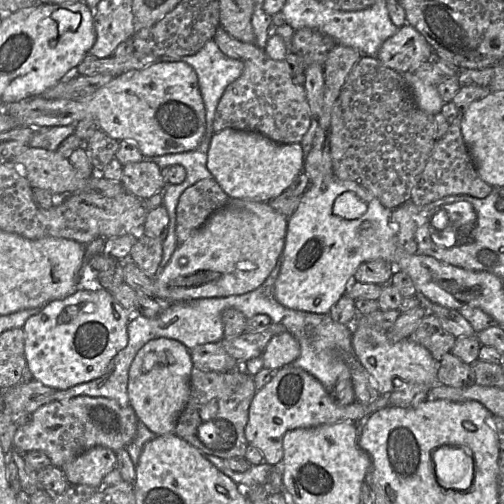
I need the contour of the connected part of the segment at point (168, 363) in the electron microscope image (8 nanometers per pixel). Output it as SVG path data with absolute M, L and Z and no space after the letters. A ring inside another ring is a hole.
M161 337L150 340L137 352L129 369L130 406L138 419L155 435L175 432L178 417L189 400L193 367L190 350L174 339Z

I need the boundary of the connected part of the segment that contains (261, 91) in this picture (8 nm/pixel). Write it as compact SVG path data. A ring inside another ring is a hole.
M220 26L213 41L226 56L244 64L242 74L227 86L218 103L214 133L232 128L259 132L277 143L300 143L310 127L312 114L305 87L292 81L291 68L285 59L271 59L263 49L233 38Z

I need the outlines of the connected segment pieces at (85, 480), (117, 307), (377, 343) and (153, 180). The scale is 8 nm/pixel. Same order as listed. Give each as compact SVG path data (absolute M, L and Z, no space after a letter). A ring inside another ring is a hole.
M95 446L62 466L66 478L73 485L96 486L117 466L116 452Z
M102 287L79 288L70 296L48 302L38 313L29 317L23 327L24 355L34 380L56 390L66 390L101 377L113 358L127 346L129 321L130 311L124 309L111 292Z
M357 320L348 325L352 333L352 348L361 363L376 382L376 390L380 394L390 394L395 386L394 378L400 378L408 383L424 384L432 388L438 381L439 361L422 345L403 339L399 342L391 342L387 331L378 331L369 325L359 325Z
M146 159L123 165L121 183L126 193L143 201L162 193L167 185L158 165Z

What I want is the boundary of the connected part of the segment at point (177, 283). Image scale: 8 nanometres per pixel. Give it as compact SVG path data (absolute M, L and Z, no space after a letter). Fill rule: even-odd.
M230 198L223 208L214 212L201 228L176 248L168 264L155 277L153 298L170 304L241 295L255 290L264 283L282 254L287 220L288 217L274 210L267 202Z

